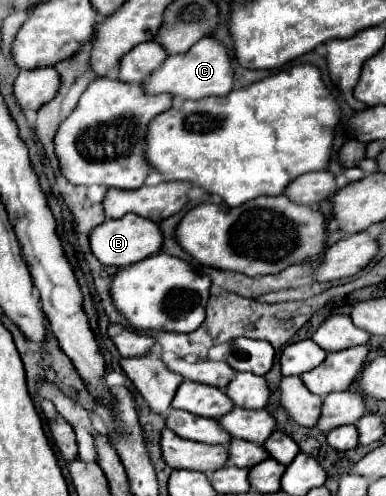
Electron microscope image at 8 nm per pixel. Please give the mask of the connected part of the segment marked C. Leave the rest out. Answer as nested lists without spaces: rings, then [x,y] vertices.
[[[208,36],[194,44],[188,52],[180,56],[168,56],[164,64],[158,70],[154,70],[148,76],[148,80],[144,80],[144,86],[148,94],[170,92],[182,100],[200,100],[206,96],[224,96],[232,92],[236,86],[236,76],[226,46],[220,40]]]

